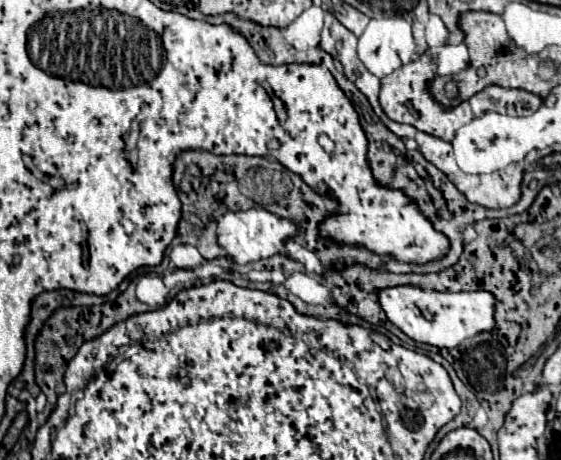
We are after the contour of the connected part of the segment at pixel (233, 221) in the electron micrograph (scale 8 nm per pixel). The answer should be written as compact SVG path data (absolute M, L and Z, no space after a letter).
M249 209L249 211L237 211L237 213L225 213L219 223L217 223L217 235L219 235L219 245L229 253L229 257L237 263L253 263L253 261L259 261L259 259L267 259L271 255L277 255L277 253L287 253L303 263L307 263L307 269L309 273L315 273L315 275L321 275L323 273L323 267L319 263L319 259L305 251L301 245L293 243L293 241L285 241L291 239L293 235L297 233L297 227L293 221L289 219L281 219L265 209Z

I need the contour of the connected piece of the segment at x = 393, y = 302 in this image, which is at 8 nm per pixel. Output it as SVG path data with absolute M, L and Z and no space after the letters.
M391 287L379 291L379 301L387 319L397 325L407 337L429 343L435 347L453 349L465 339L475 337L477 333L491 331L495 327L495 295L489 291L461 291L461 293L439 293L425 291L419 287Z

